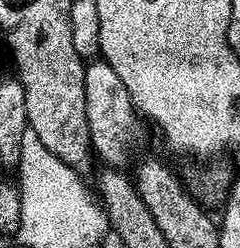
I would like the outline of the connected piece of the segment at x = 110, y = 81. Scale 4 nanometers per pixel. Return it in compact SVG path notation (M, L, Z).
M105 60L91 61L86 67L84 104L88 112L88 132L93 153L97 157L99 154L103 158L101 161L107 166L125 167L127 165L126 157L129 156L134 141L142 134L143 123L128 96L128 88L124 88L120 76L116 76L116 72L112 72L112 68Z

